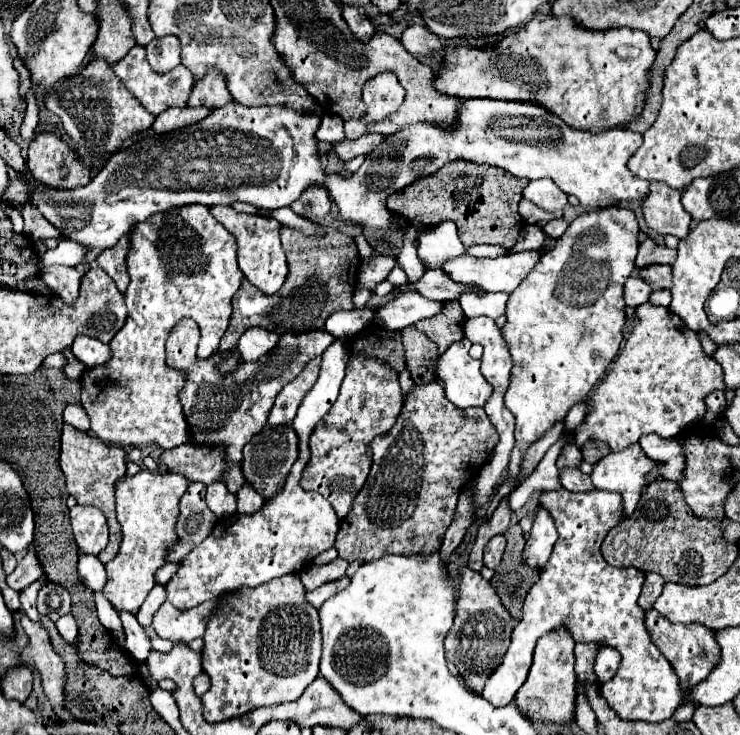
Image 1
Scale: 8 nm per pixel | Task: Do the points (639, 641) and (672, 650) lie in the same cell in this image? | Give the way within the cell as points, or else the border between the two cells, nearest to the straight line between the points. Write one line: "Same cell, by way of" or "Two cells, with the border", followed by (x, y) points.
Two cells, with the border (646, 611), (644, 623), (651, 642), (655, 644), (659, 652), (669, 661), (675, 674), (678, 676), (678, 683), (682, 693), (682, 702), (679, 705)

